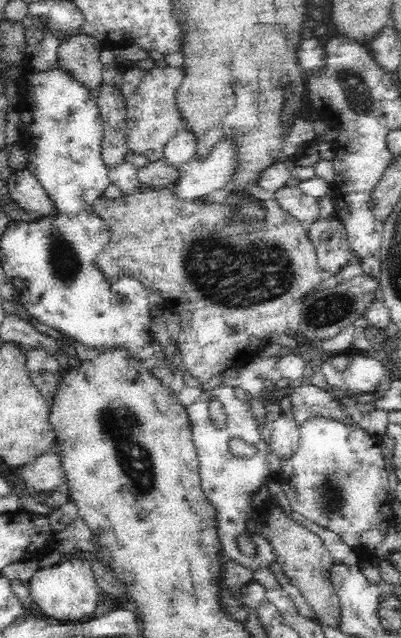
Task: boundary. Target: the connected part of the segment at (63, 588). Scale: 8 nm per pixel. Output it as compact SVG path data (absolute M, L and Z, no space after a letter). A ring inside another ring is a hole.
M68 558L50 567L38 568L27 582L35 613L61 622L84 621L93 617L100 591L88 558Z

